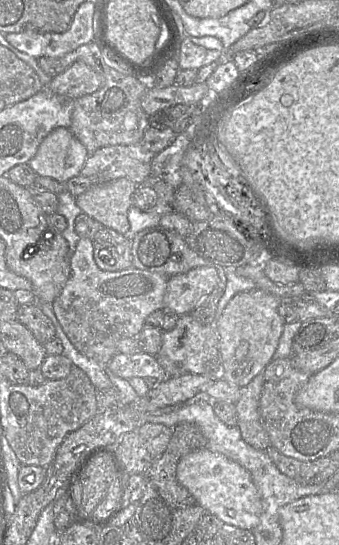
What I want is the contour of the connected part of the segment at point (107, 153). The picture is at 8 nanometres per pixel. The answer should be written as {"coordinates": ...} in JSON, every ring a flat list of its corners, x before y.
{"coordinates":[[140,143,99,148,88,156,81,172,65,183,66,190,77,197,94,185,119,178,127,178,138,185,151,175,151,162,155,155,153,152,144,150]]}

